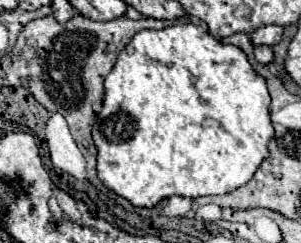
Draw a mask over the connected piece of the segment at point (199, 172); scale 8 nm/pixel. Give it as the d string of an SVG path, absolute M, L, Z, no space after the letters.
M175 23L165 29L143 29L139 31L129 45L119 53L113 71L105 77L105 99L103 109L97 115L95 127L93 127L93 141L97 145L97 173L99 179L117 195L129 199L137 207L155 207L161 199L171 195L183 195L183 197L201 197L201 195L225 195L235 191L237 187L245 185L253 179L255 171L263 163L263 159L269 157L269 141L273 139L275 131L271 125L271 97L267 91L267 79L261 77L249 63L247 55L237 45L225 45L217 41L205 27L205 23Z

